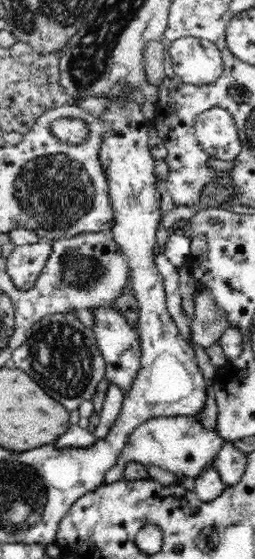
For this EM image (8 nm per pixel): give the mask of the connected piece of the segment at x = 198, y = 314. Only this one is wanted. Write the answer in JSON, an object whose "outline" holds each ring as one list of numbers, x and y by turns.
{"outline":[[197,290,195,298,194,317,191,319,191,346,201,346,204,349,218,344,229,328,226,313,214,304,213,297,206,290]]}

